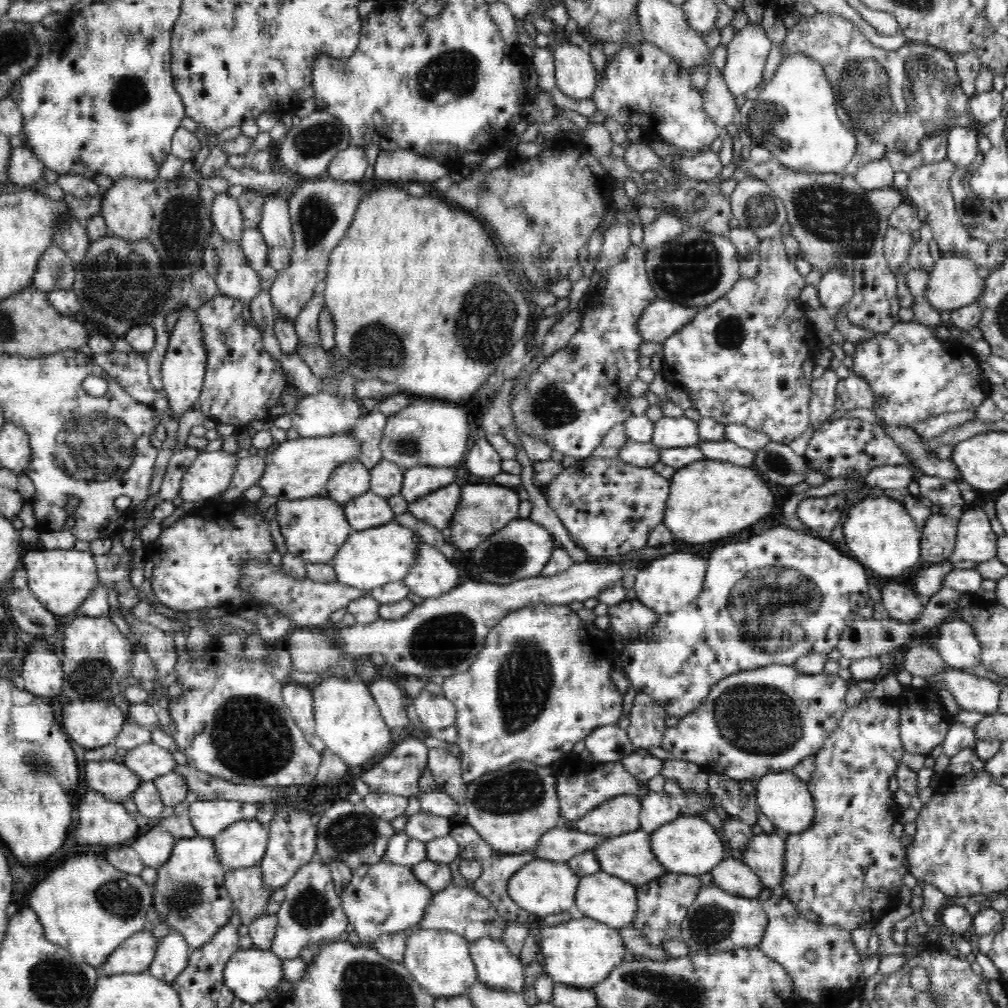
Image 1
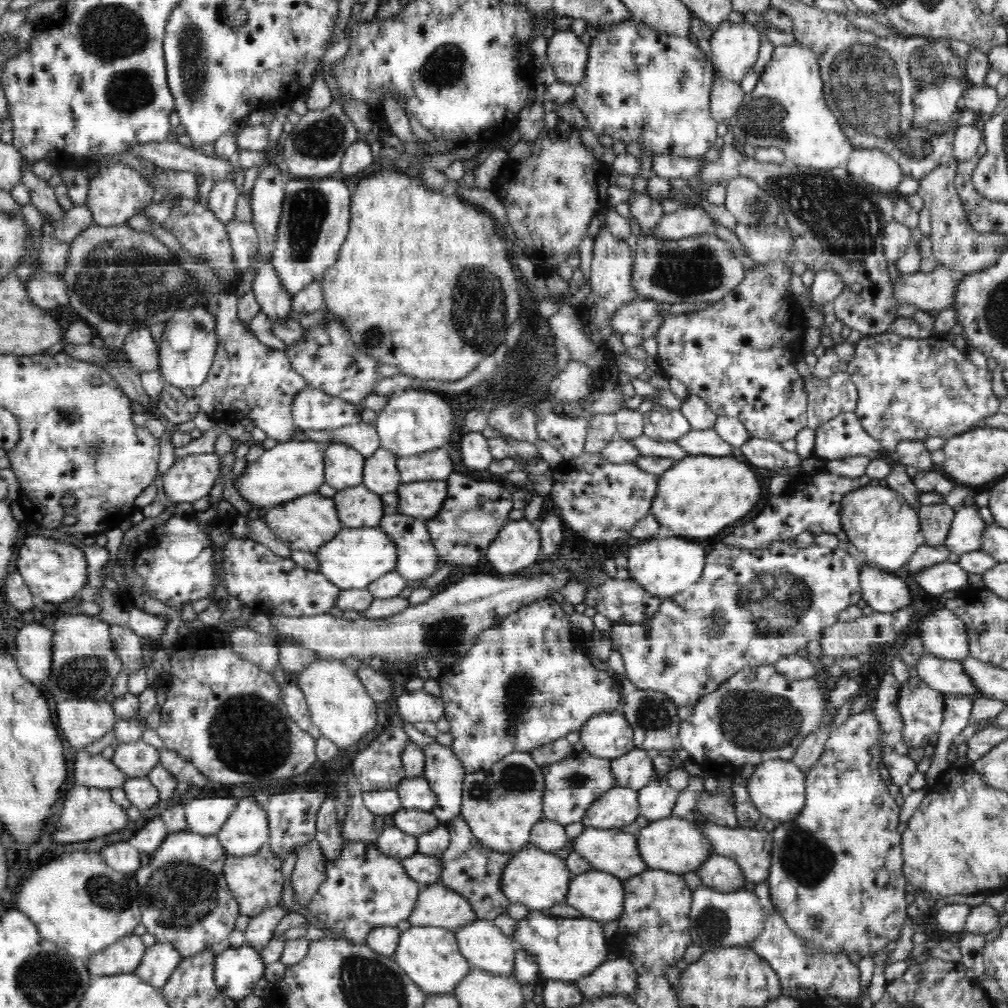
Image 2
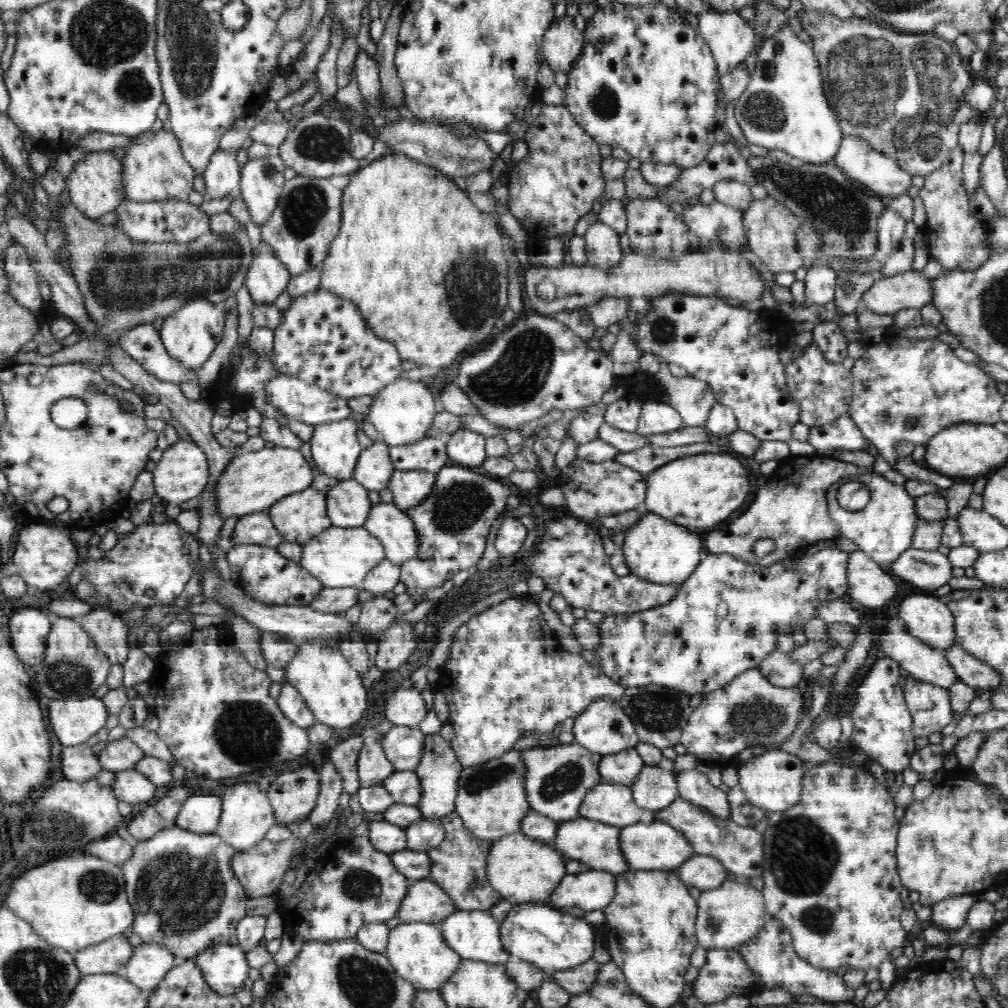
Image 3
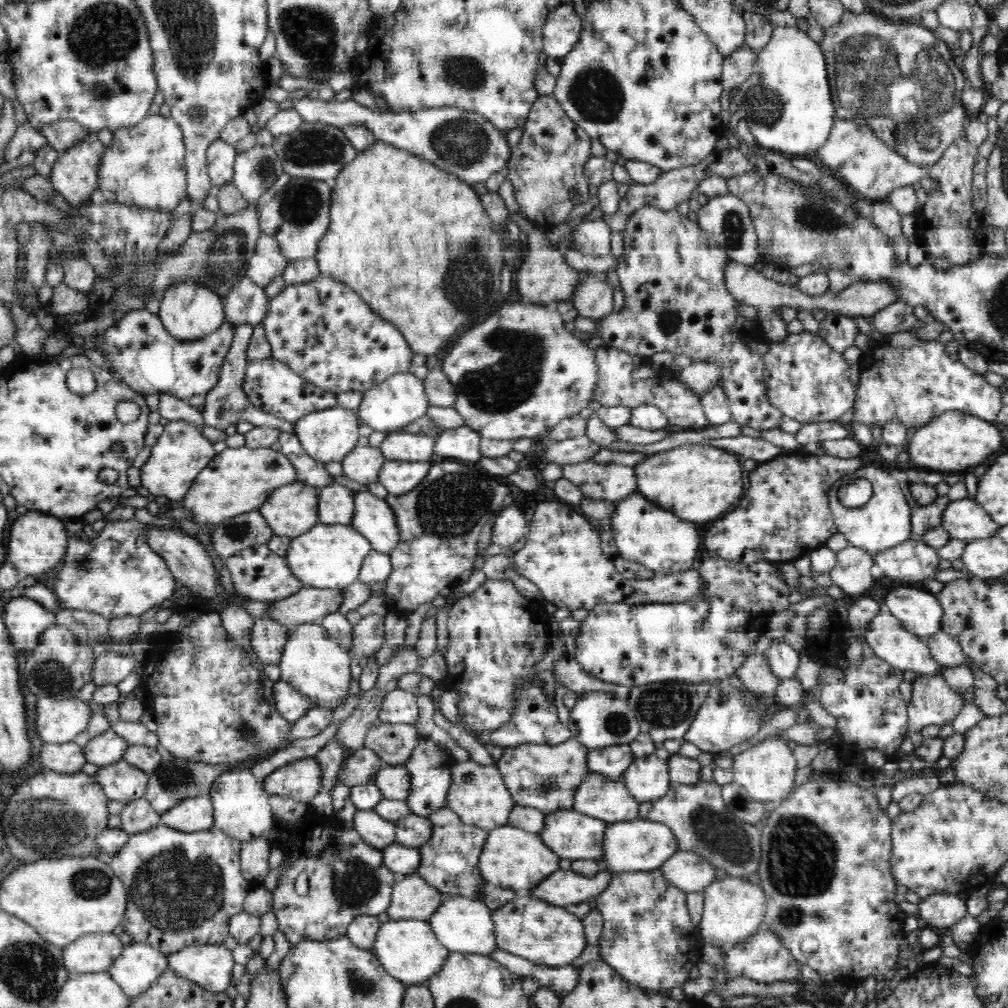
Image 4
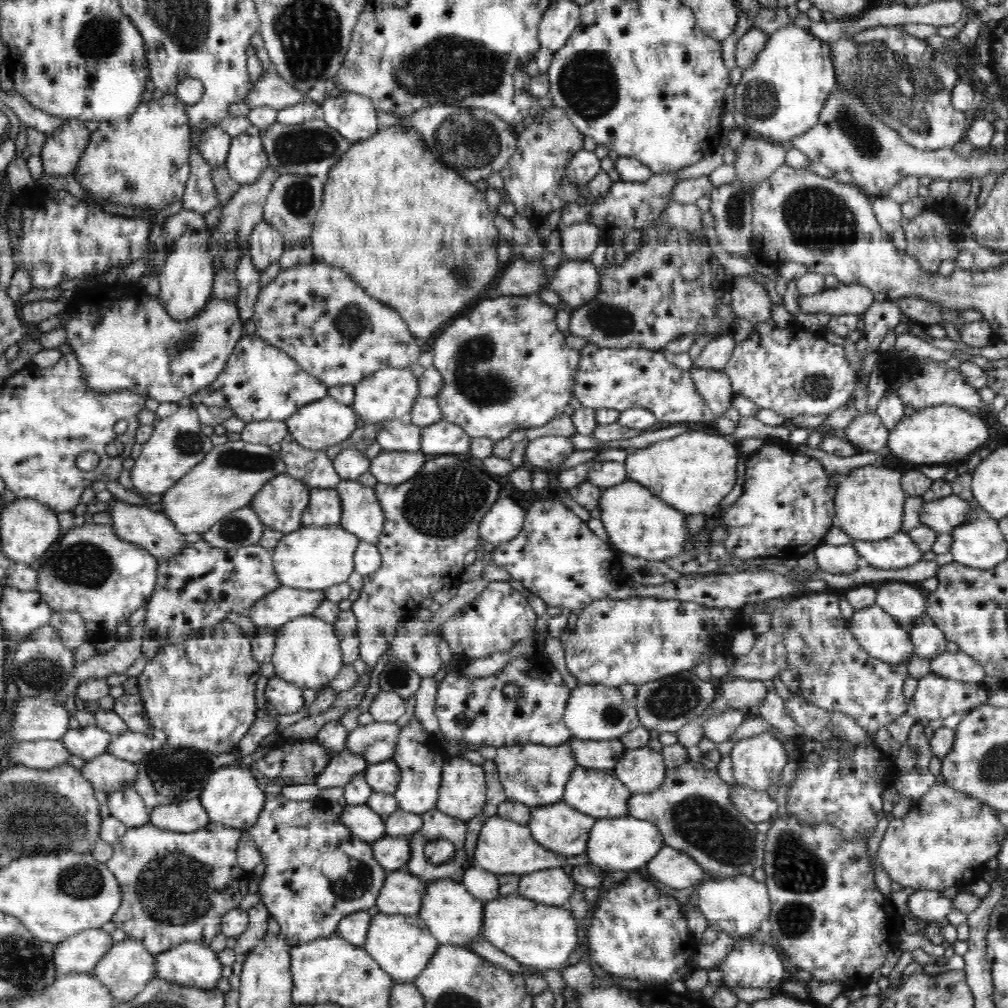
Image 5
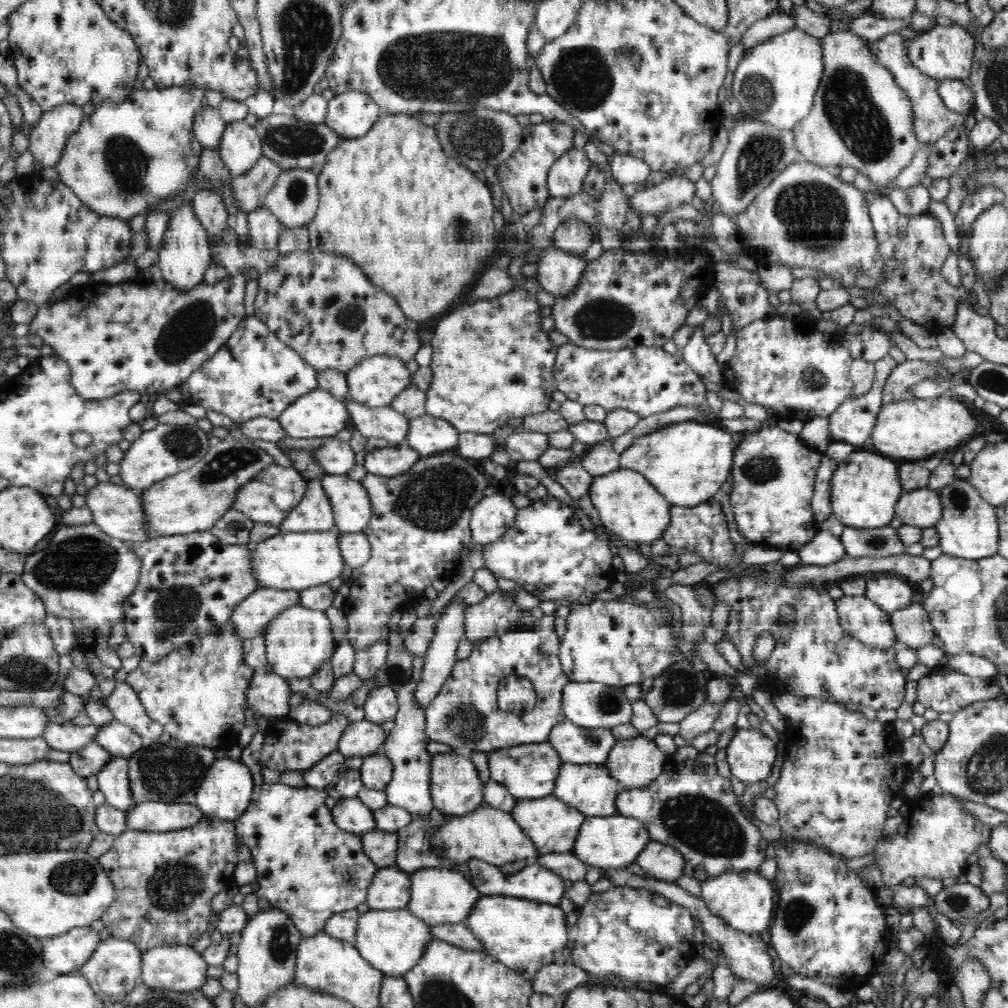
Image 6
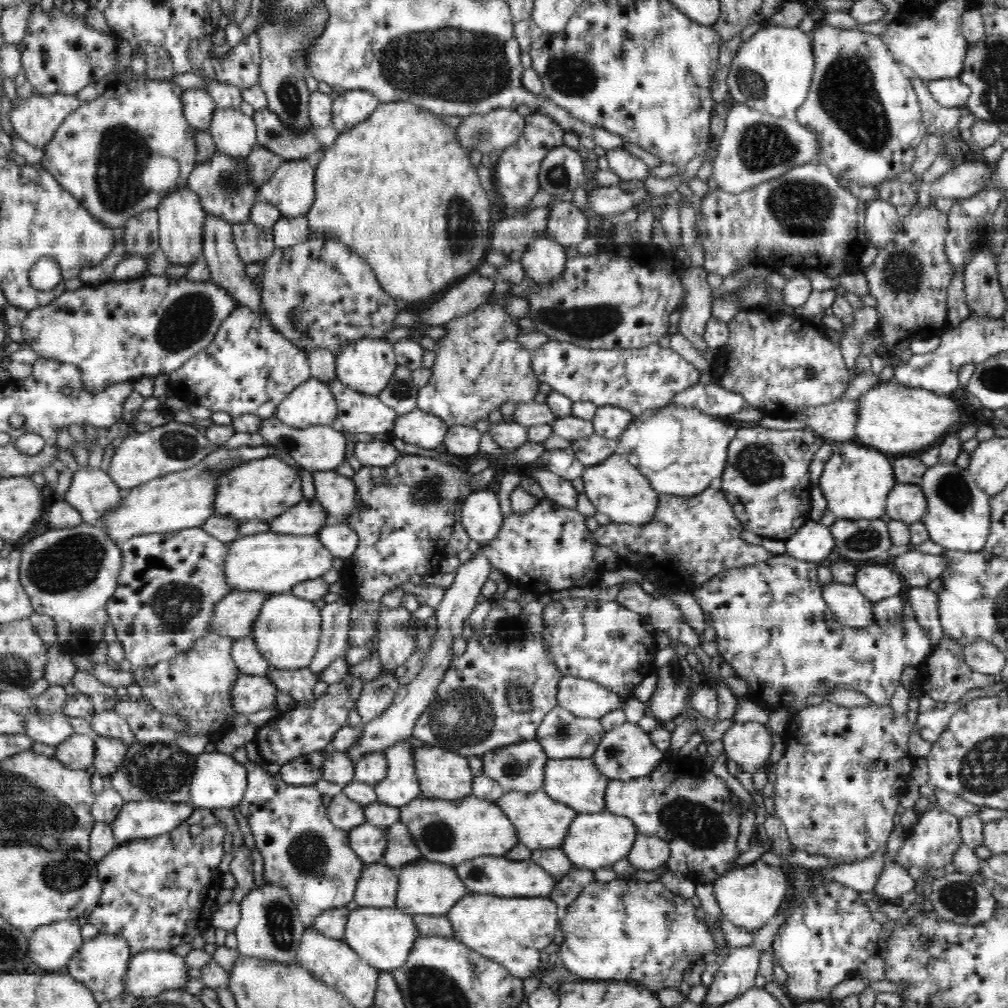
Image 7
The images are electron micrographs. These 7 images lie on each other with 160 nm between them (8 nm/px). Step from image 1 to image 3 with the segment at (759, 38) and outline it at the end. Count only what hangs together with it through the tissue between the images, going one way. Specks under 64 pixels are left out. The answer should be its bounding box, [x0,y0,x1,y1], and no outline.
[697,10,757,76]

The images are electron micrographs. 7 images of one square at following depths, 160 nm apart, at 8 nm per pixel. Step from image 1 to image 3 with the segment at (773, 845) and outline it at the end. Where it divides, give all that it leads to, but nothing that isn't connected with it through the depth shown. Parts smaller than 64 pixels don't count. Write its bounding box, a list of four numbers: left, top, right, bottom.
[654,796,763,879]

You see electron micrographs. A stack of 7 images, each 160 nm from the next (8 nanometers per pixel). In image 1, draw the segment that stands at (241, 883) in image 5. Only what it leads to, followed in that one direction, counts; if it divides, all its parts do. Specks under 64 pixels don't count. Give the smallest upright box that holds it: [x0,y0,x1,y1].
[151,834,235,950]

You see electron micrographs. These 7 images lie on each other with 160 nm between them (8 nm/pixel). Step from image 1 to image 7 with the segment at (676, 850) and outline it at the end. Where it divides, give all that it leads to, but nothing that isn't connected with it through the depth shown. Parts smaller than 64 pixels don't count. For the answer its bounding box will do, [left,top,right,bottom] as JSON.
[559,811,638,872]

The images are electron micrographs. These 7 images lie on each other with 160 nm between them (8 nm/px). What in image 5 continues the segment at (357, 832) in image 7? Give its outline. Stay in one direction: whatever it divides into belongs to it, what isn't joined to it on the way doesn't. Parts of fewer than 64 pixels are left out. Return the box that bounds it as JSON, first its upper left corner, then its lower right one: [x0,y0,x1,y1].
[371,836,410,872]

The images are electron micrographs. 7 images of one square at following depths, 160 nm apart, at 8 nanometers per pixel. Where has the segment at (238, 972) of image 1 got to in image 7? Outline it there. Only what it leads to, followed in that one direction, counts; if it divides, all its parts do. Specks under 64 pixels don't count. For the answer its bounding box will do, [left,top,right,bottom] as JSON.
[126,950,188,997]

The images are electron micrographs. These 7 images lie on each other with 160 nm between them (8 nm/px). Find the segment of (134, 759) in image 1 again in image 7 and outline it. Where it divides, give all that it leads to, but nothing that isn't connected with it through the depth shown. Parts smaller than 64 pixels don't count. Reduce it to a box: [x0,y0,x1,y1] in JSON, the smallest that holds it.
[23,710,74,747]

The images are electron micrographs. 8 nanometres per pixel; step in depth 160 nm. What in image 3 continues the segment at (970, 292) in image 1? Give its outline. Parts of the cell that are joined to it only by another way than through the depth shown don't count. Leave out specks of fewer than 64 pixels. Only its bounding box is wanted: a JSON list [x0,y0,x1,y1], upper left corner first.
[861,270,935,315]

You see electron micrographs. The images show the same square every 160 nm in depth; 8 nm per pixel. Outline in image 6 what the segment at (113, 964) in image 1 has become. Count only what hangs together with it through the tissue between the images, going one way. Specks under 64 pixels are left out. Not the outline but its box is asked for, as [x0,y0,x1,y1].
[42,927,101,974]

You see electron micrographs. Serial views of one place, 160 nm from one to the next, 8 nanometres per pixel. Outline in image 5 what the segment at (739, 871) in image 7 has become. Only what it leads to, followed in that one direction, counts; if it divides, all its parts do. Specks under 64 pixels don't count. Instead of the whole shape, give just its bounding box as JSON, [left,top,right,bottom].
[696,875,770,938]

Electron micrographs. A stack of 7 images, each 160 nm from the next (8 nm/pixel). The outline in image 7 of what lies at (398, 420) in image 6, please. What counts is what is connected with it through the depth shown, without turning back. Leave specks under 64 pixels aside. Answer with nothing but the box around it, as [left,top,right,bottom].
[327,379,397,434]

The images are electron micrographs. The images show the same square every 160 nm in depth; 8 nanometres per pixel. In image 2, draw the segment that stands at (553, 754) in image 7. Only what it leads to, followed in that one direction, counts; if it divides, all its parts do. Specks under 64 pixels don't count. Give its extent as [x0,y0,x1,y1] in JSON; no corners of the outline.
[611,749,656,790]

